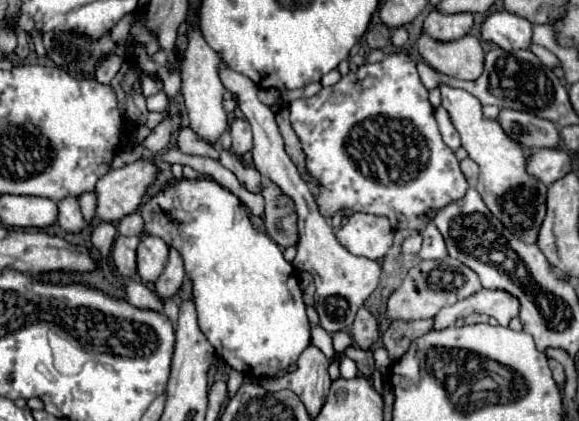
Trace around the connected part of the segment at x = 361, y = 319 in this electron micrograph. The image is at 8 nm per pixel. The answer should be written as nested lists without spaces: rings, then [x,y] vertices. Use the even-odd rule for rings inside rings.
[[[361,307],[357,311],[355,323],[351,327],[351,339],[357,347],[361,349],[369,349],[377,339],[379,339],[379,329],[377,329],[377,321],[375,317],[369,313],[367,307]]]

